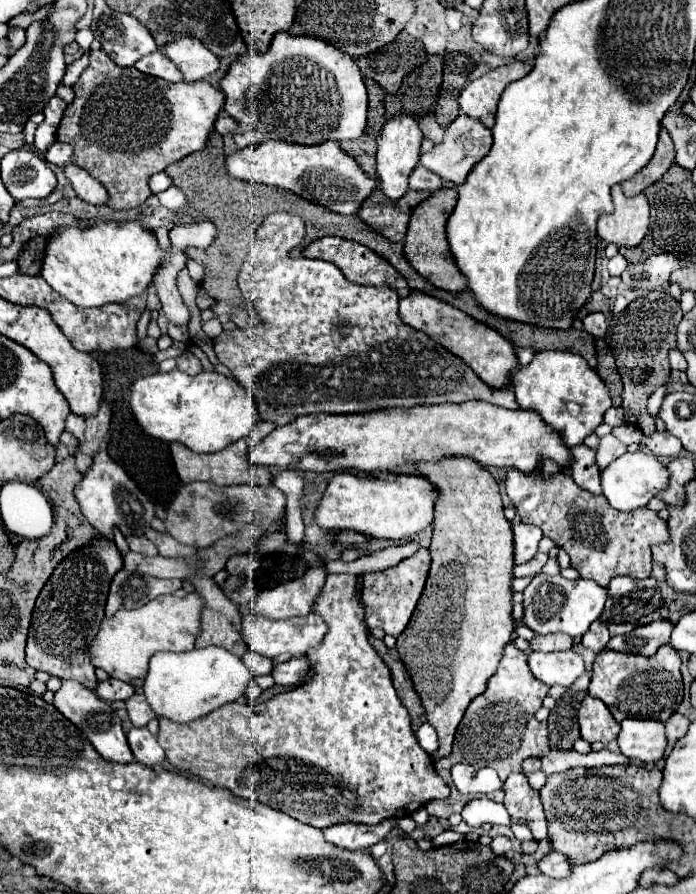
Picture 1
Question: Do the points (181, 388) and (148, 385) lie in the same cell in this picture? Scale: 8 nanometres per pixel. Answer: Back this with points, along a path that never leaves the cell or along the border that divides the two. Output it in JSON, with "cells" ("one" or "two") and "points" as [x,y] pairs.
{"cells":"one","points":[[164,386]]}

